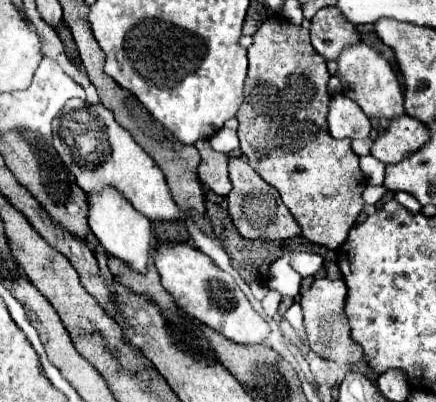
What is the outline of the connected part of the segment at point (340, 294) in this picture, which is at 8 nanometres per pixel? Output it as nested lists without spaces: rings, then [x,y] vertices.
[[[314,279],[312,287],[300,297],[300,305],[304,311],[304,327],[308,333],[308,345],[314,353],[318,353],[324,359],[336,361],[336,363],[358,363],[362,359],[362,349],[352,341],[348,317],[344,313],[346,305],[346,283],[342,279]]]

